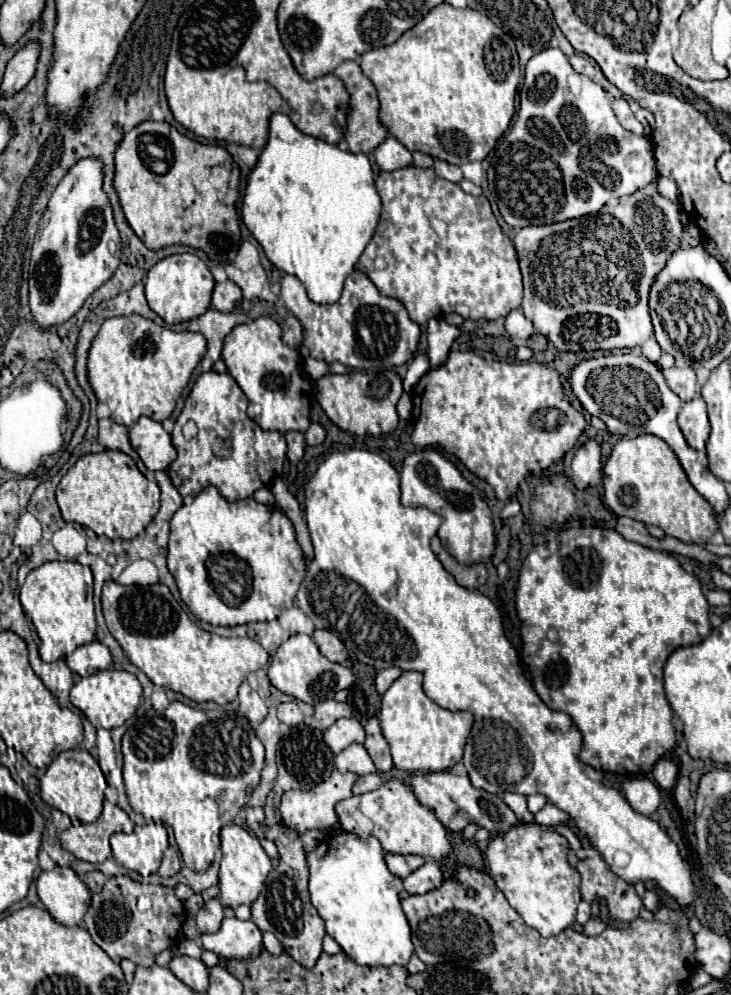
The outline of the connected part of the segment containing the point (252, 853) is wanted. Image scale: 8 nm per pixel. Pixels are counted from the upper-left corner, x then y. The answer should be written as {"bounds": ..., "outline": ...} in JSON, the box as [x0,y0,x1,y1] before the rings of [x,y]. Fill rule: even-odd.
{"bounds":[219,824,273,910],"outline":[[[229,824],[221,828],[221,870],[219,870],[219,900],[225,910],[235,910],[241,904],[251,904],[257,900],[267,874],[273,870],[271,858],[261,848],[259,840],[251,836],[243,826]]]}

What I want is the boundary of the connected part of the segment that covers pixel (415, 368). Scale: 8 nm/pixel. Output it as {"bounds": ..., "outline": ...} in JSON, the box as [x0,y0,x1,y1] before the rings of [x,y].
{"bounds":[403,354,429,392],"outline":[[[417,354],[417,356],[413,358],[413,362],[409,364],[407,376],[405,376],[405,380],[403,380],[405,392],[409,392],[409,390],[419,382],[419,378],[421,378],[427,370],[429,370],[429,358],[427,358],[427,354]]]}

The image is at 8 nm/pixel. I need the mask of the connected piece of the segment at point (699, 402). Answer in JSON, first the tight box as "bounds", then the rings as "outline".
{"bounds":[679,396,709,452],"outline":[[[695,396],[691,402],[687,402],[679,412],[679,426],[685,436],[685,440],[699,452],[705,450],[707,438],[709,438],[709,420],[707,420],[707,408],[701,396]]]}

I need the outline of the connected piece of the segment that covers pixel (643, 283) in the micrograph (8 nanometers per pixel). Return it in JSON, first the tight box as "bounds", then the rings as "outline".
{"bounds":[513,180,685,352],"outline":[[[653,180],[647,186],[633,192],[631,196],[627,196],[627,198],[615,202],[615,204],[605,204],[599,212],[595,212],[591,216],[581,216],[581,218],[555,222],[555,224],[545,224],[545,226],[525,226],[525,228],[521,228],[515,234],[513,242],[515,242],[517,254],[519,254],[523,286],[525,286],[523,304],[521,304],[521,310],[523,310],[525,318],[533,322],[533,326],[539,334],[543,334],[549,342],[555,344],[555,348],[559,348],[563,352],[593,352],[593,350],[615,350],[615,348],[643,346],[653,336],[653,326],[651,326],[651,316],[649,316],[649,290],[651,290],[651,284],[655,282],[655,276],[663,270],[663,264],[667,264],[671,252],[675,252],[675,248],[681,246],[683,224],[685,222],[683,222],[681,208],[677,204],[673,204],[671,200],[667,200],[665,196],[661,196],[657,192],[655,180]]]}

